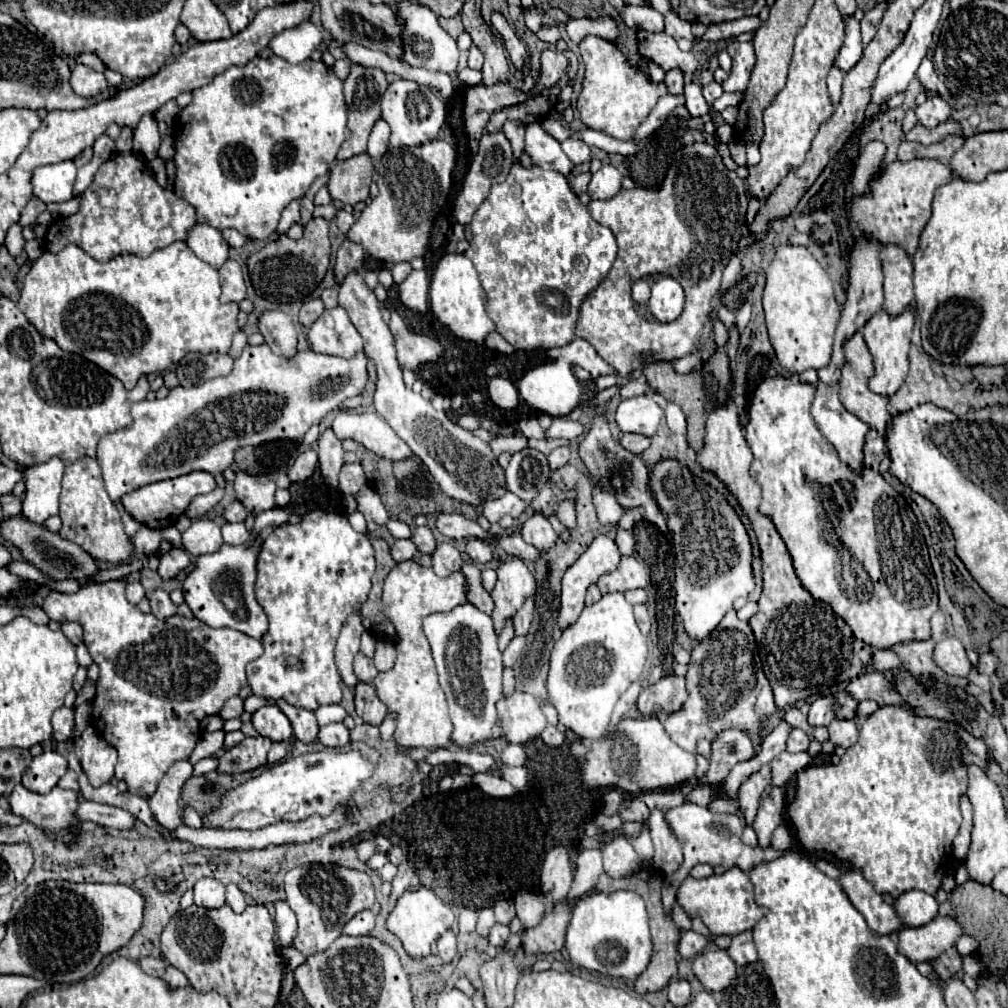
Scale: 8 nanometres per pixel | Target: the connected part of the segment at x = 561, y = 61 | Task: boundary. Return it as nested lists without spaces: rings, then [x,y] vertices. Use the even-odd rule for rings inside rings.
[[[545,49],[541,53],[541,77],[543,77],[543,87],[555,85],[561,75],[567,71],[567,59],[559,51]]]

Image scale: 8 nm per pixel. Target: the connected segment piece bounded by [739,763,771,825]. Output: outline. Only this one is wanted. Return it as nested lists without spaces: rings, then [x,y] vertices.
[[[771,763],[763,765],[757,773],[753,773],[741,787],[739,787],[739,803],[741,803],[741,811],[745,815],[747,825],[753,823],[755,815],[757,815],[757,807],[761,801],[763,791],[771,785]]]

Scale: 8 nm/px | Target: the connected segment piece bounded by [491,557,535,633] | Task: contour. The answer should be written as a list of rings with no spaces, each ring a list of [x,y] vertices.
[[[509,557],[497,567],[497,585],[491,591],[495,601],[493,621],[497,633],[505,625],[505,619],[515,615],[515,611],[523,605],[523,601],[533,595],[535,577],[527,569],[525,561],[519,557]]]

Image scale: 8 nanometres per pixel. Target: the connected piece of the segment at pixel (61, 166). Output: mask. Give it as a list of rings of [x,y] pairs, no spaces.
[[[67,159],[55,165],[41,165],[31,175],[33,195],[43,203],[63,203],[73,197],[77,165]]]

